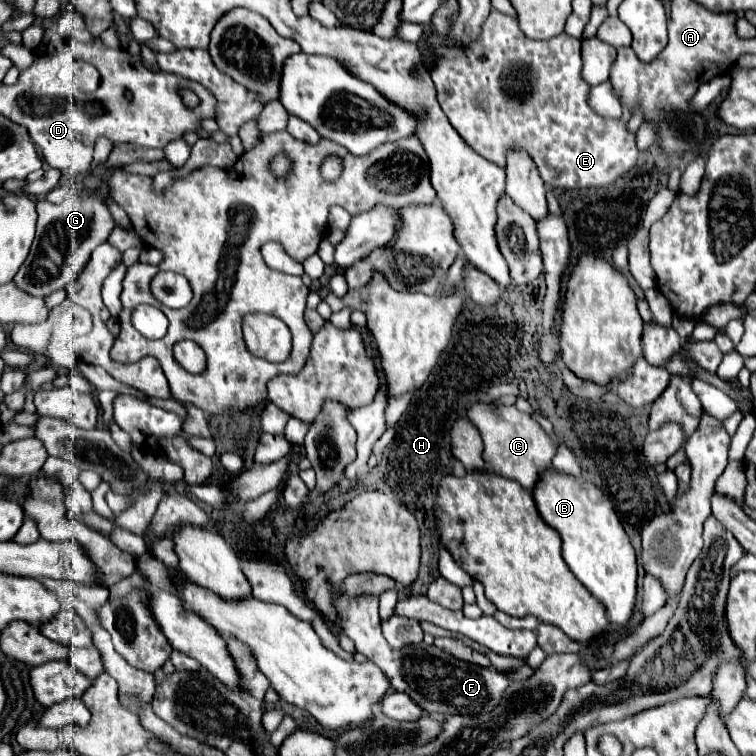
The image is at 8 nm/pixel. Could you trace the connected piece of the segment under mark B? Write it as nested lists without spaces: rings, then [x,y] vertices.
[[[547,471],[537,481],[533,499],[541,517],[559,531],[563,539],[563,559],[573,575],[607,607],[609,621],[625,627],[637,599],[637,555],[609,497],[595,485],[591,489],[575,477]]]

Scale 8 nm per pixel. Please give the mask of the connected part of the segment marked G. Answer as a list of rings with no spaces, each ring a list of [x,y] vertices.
[[[71,193],[61,205],[49,203],[45,199],[37,201],[37,215],[39,215],[37,235],[35,235],[31,253],[25,259],[25,263],[19,267],[13,281],[17,283],[19,289],[23,289],[31,295],[47,297],[53,291],[57,291],[57,285],[65,287],[79,275],[79,271],[87,263],[91,251],[99,243],[107,241],[115,223],[111,219],[107,205],[99,197],[95,197],[95,195],[79,197],[77,193]]]

